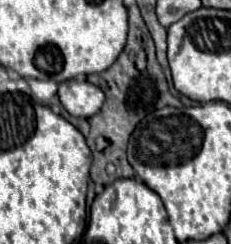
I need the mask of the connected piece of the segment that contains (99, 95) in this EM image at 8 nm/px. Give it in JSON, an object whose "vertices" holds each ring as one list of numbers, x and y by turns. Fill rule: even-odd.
{"vertices":[[69,79,59,83,59,99,61,105,73,115,73,117,93,117,99,113,105,93,101,87,89,83,89,81,79,81,79,79]]}

